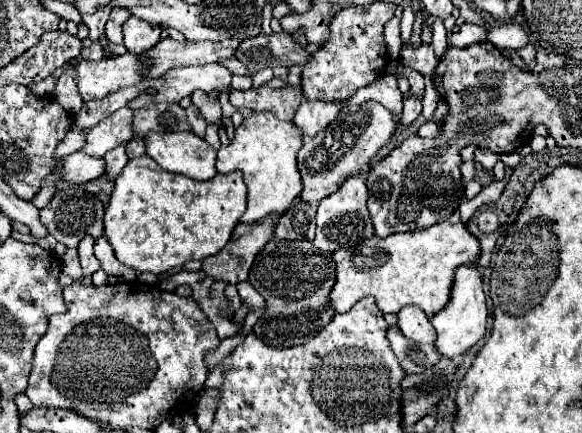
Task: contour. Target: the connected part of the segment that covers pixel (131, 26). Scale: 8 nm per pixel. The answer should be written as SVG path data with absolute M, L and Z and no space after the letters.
M130 17L124 23L124 47L130 53L142 55L160 41L160 31L162 29L156 25L148 25L138 17Z

